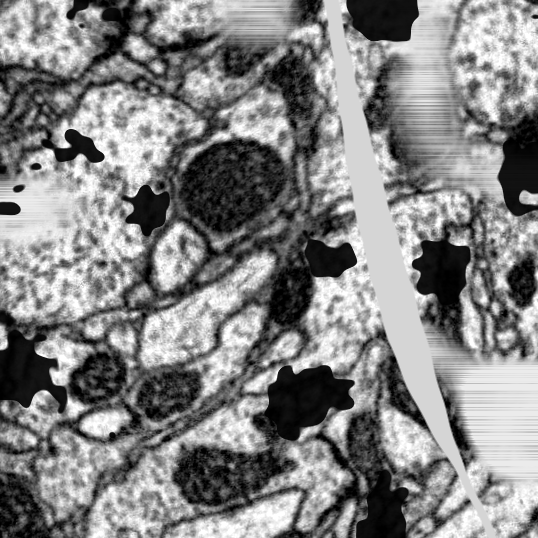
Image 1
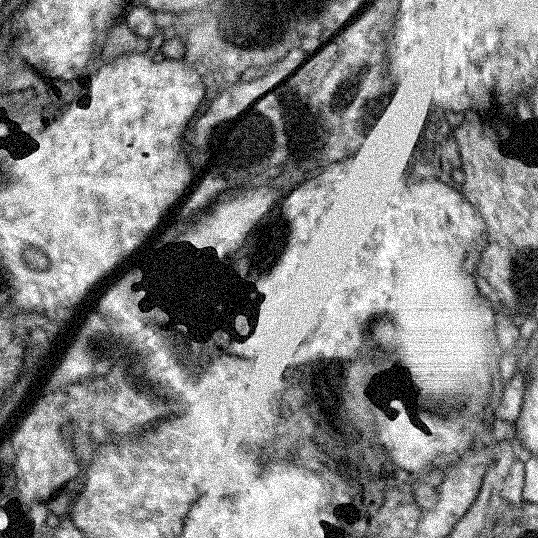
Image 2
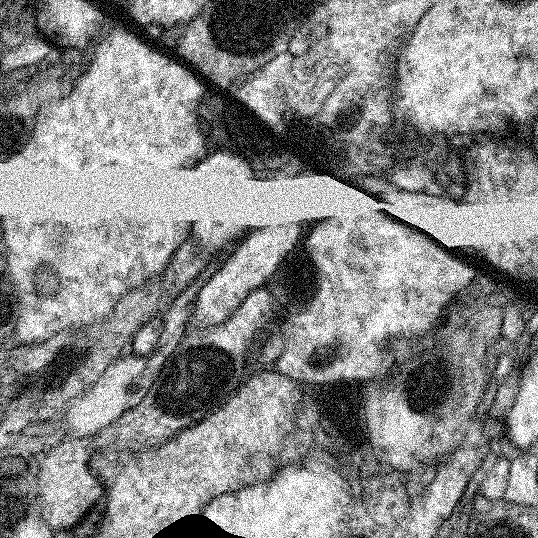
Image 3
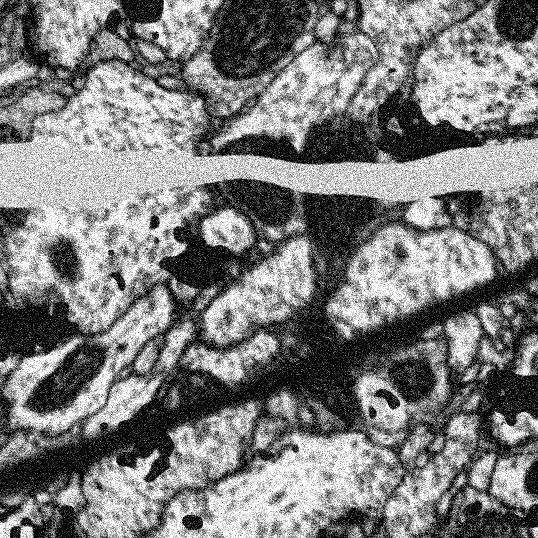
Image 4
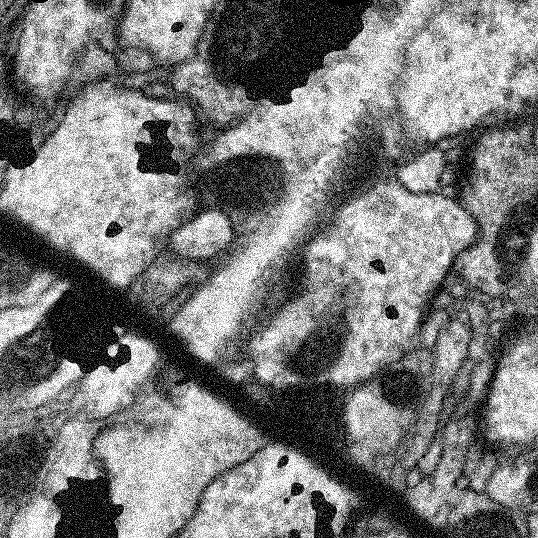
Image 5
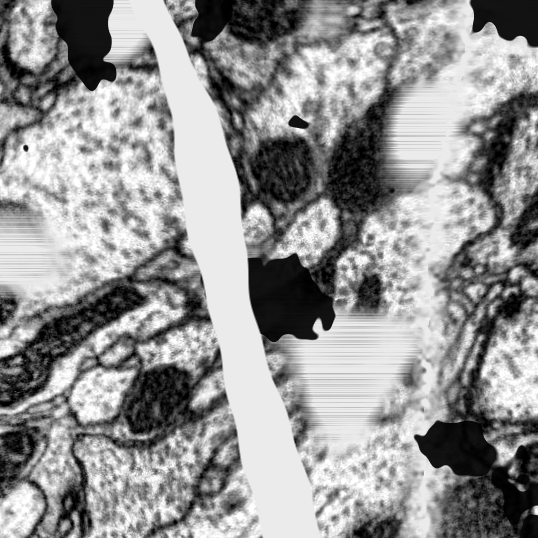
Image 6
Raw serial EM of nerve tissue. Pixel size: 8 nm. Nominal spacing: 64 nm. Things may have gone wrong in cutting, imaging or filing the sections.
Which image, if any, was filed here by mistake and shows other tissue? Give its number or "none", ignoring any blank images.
none

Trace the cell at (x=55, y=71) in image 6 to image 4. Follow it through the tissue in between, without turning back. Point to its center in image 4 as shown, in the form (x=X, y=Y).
(x=111, y=45)

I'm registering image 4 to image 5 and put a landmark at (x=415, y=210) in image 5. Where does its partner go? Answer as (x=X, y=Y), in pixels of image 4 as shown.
(x=427, y=250)

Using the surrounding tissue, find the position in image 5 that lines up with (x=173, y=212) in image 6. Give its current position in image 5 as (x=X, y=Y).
(x=178, y=204)

